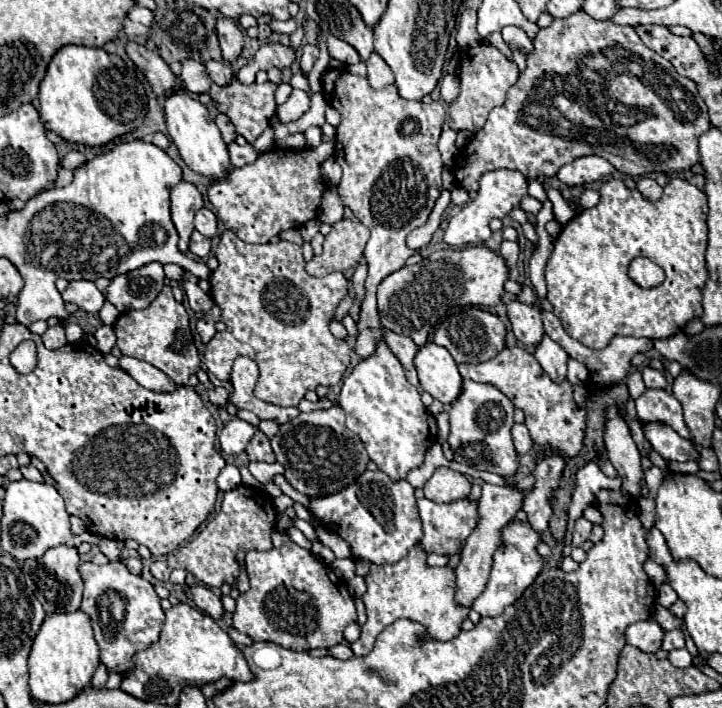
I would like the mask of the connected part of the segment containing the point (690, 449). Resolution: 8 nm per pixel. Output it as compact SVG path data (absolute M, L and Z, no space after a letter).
M651 424L643 426L645 436L649 438L655 452L659 452L667 460L675 462L687 462L687 460L699 460L699 452L695 450L693 442L687 438L681 438L675 430L663 424Z

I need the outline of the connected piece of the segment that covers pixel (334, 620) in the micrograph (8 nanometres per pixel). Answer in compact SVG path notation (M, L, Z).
M285 542L281 548L273 548L269 552L247 552L245 556L247 574L251 588L247 594L241 594L237 598L237 610L233 614L233 626L249 634L255 642L273 642L289 650L313 650L313 648L331 648L339 642L343 642L343 630L347 624L355 622L355 604L353 596L349 594L349 588L343 580L339 580L333 570L313 556L309 550L303 550L295 542Z

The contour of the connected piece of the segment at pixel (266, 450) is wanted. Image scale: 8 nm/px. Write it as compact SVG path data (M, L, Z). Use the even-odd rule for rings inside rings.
M257 430L255 436L251 438L249 446L247 446L247 456L249 460L261 460L261 462L275 462L275 454L271 450L271 444L269 444L269 438Z

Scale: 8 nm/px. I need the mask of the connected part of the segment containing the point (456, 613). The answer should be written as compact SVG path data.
M415 544L409 554L391 566L369 564L369 574L365 576L367 592L363 594L363 604L367 608L367 622L361 626L361 636L351 644L355 656L369 654L373 650L375 638L383 628L399 618L417 620L427 626L431 638L435 640L451 640L461 632L463 620L467 620L471 608L455 602L455 568L449 566L429 566L427 552L421 544Z

